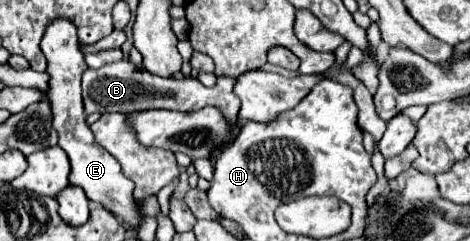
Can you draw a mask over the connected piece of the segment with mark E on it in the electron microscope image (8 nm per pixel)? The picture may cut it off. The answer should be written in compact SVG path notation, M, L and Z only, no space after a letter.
M56 19L54 23L50 23L48 25L48 31L46 31L44 39L42 39L42 51L46 55L48 69L50 67L56 67L56 75L54 75L56 79L52 79L52 75L50 75L50 81L48 81L48 101L50 101L52 115L54 115L54 129L58 131L58 137L60 137L60 143L58 145L66 151L66 155L70 159L70 165L72 165L70 183L82 187L86 191L88 199L102 203L108 211L112 211L116 215L122 215L130 223L140 223L142 217L136 211L136 199L132 197L134 183L130 183L130 179L126 179L122 175L122 167L118 167L118 161L102 145L96 143L94 133L90 131L90 127L86 123L86 113L84 113L84 107L82 107L82 87L80 87L82 85L82 73L86 71L86 63L84 63L84 55L80 53L80 43L78 43L78 35L76 35L74 23L70 23L68 19Z

